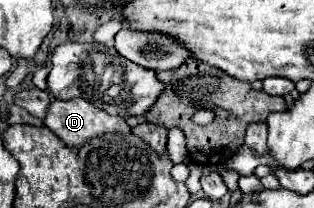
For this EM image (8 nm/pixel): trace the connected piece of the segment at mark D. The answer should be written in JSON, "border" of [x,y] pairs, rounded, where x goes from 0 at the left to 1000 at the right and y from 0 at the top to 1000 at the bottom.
{"border":[[[239,471],[239,481],[169,481],[162,519],[150,529],[150,567],[137,577],[137,596],[220,712],[252,712],[271,683],[283,683],[303,654],[322,654],[334,635],[373,635],[373,644],[411,644],[417,615],[398,596],[398,577],[385,558],[354,558],[315,519],[303,519],[290,490],[264,481],[264,471]]]}

